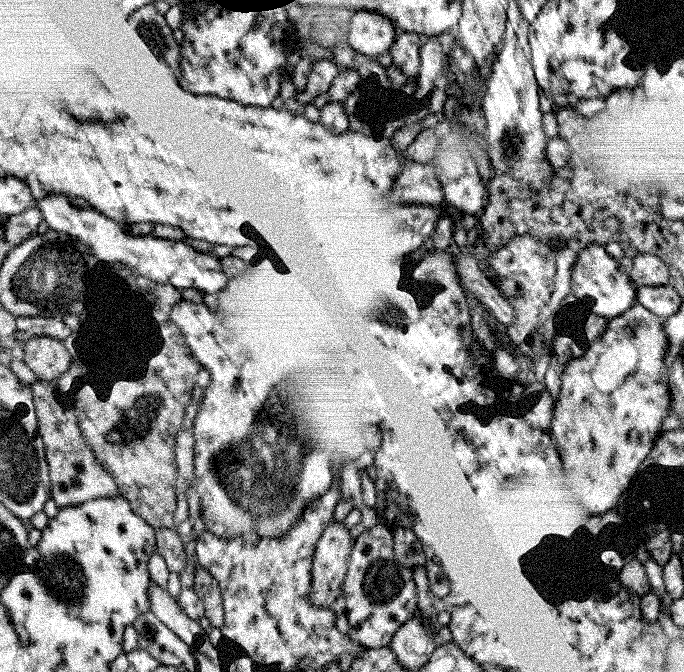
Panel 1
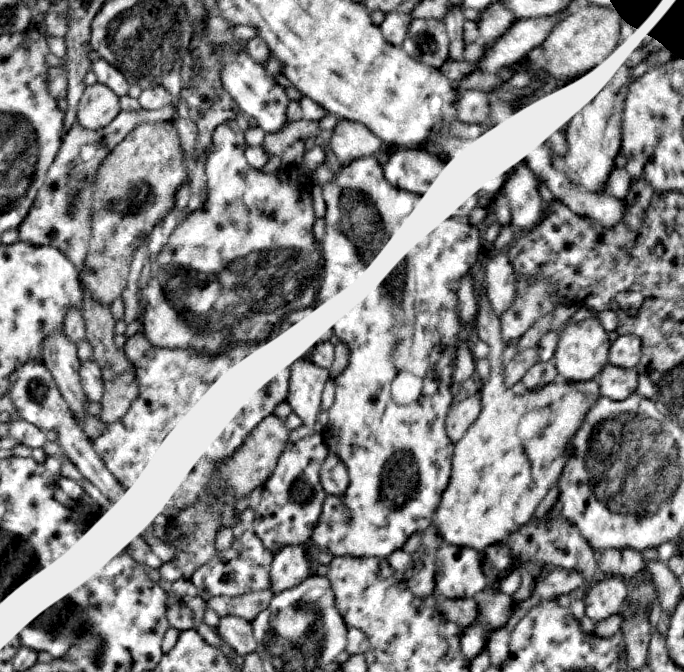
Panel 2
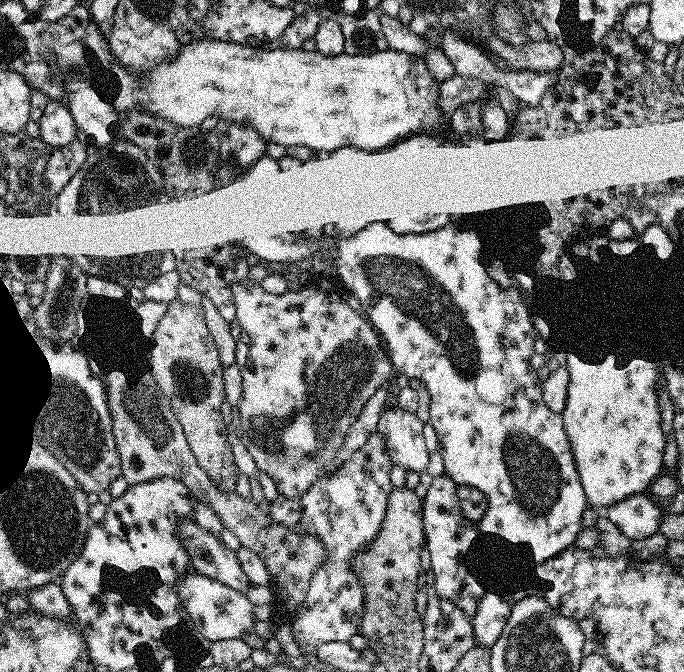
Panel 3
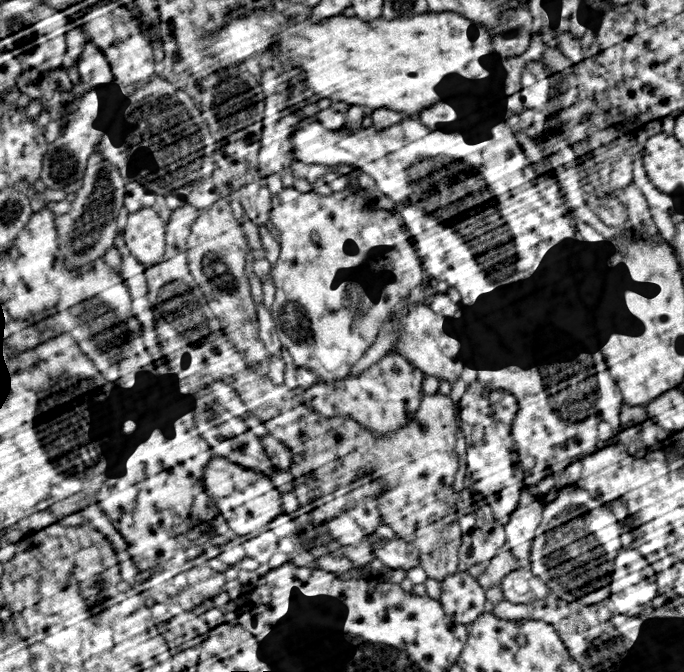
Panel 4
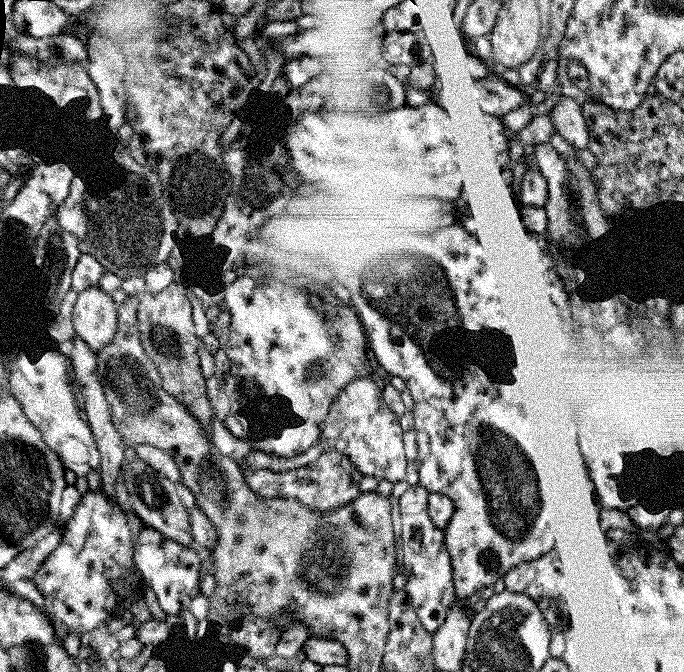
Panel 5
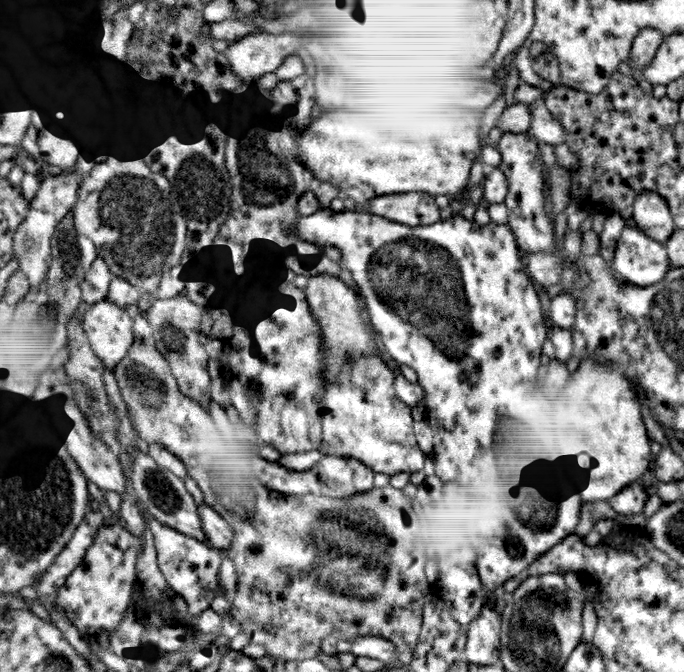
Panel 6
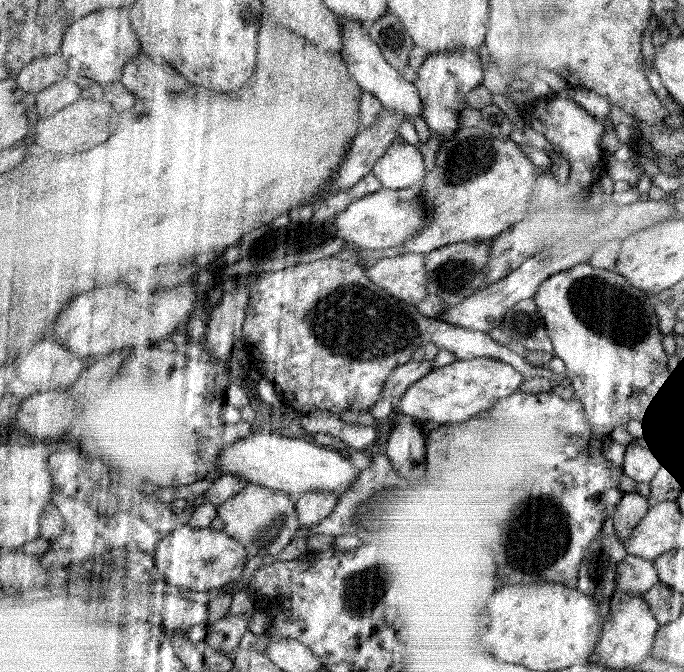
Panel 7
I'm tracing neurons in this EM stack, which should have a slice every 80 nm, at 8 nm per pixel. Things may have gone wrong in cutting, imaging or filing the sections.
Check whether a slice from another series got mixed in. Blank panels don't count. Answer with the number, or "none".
7

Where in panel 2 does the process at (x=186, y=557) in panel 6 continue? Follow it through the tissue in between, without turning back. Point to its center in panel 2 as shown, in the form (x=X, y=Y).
(x=39, y=402)

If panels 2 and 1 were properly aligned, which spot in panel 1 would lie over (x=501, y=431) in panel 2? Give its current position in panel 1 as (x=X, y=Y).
(x=585, y=394)

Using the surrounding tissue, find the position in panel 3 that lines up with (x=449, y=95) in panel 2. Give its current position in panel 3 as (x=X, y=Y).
(x=408, y=69)

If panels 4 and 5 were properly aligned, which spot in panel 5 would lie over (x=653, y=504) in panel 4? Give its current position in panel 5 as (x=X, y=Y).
(x=626, y=605)

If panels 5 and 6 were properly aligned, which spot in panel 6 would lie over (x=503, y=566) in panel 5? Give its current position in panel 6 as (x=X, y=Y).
(x=527, y=549)

